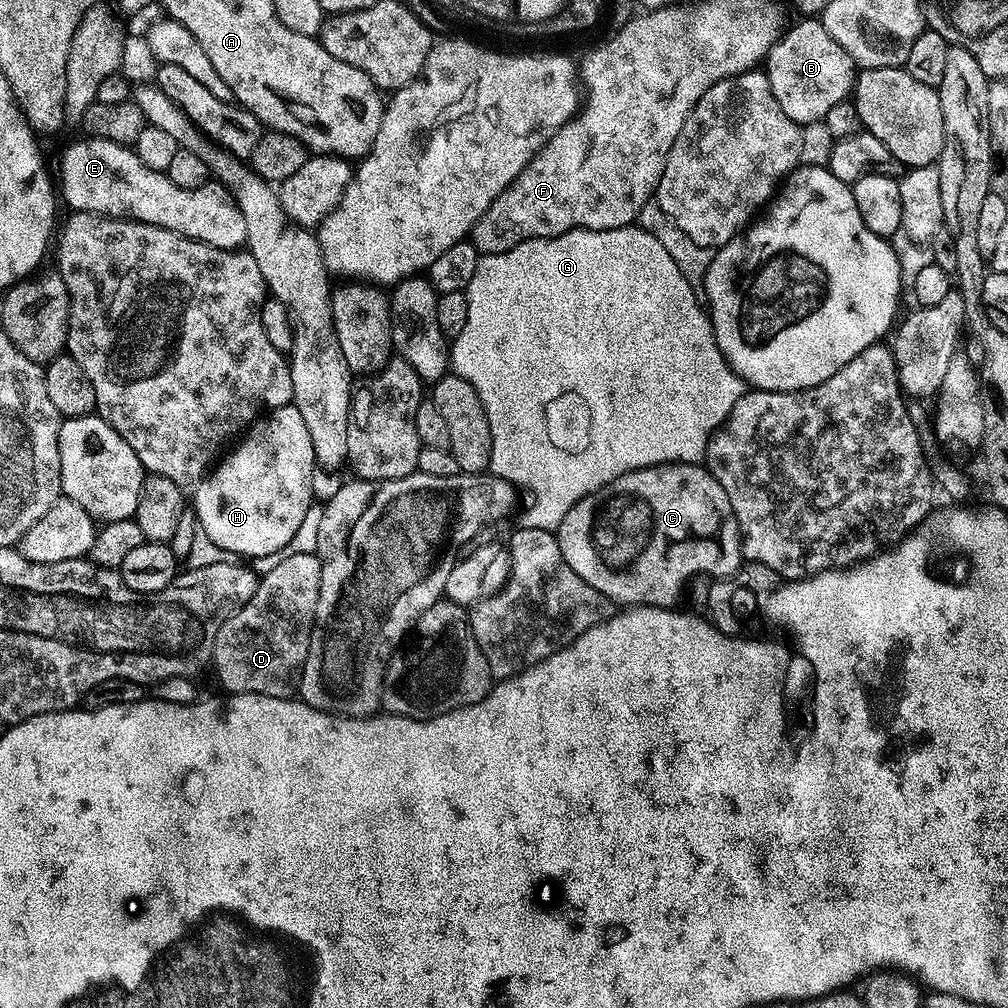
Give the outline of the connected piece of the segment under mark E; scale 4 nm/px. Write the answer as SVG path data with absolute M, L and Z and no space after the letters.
M83 139L77 144L70 145L60 156L58 192L63 203L65 200L72 212L91 212L94 216L110 216L153 224L159 228L174 230L186 238L194 238L215 248L236 250L247 241L246 218L242 216L242 210L236 204L235 195L225 185L209 182L194 190L182 190L182 186L174 186L174 182L170 182L165 173L144 166L131 147L115 144L109 140Z

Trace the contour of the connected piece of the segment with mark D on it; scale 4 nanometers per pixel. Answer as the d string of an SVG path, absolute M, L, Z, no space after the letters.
M303 552L302 554L294 554L292 558L281 562L274 570L266 573L265 576L259 577L256 585L256 593L250 598L250 602L246 602L233 616L222 626L222 630L218 630L218 638L214 642L214 650L212 651L211 667L216 667L216 676L220 679L220 684L225 688L225 693L235 694L266 694L270 698L282 698L287 700L297 695L300 686L300 675L304 669L306 662L306 654L310 646L310 638L312 637L312 627L316 625L316 611L318 610L318 598L320 597L320 583L322 582L322 566L320 565L319 556Z

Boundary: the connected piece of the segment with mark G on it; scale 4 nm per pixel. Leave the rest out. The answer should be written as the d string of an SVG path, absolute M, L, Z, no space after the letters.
M638 226L610 230L575 228L561 236L527 240L502 254L481 255L474 278L470 278L464 293L466 326L462 334L451 341L450 368L455 375L466 378L466 382L478 390L478 398L482 398L486 422L490 422L492 445L488 468L491 475L517 489L525 488L533 496L532 503L520 516L519 523L523 527L556 529L577 502L627 472L654 468L657 464L701 463L708 451L709 440L724 427L738 398L742 398L746 391L740 375L726 362L712 329L712 317L694 294L690 282L681 276L678 266L674 266L674 258L670 258L662 242Z

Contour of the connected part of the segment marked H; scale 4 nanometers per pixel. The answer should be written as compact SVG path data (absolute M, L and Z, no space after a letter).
M291 403L271 409L247 429L246 435L236 446L237 448L232 453L229 451L194 489L194 507L199 531L208 534L211 542L236 558L274 554L275 551L282 550L290 542L290 538L294 538L294 534L298 534L298 526L302 526L306 510L314 506L312 475L318 472L318 465L310 430L306 430L306 421L302 414L298 414L295 403Z

